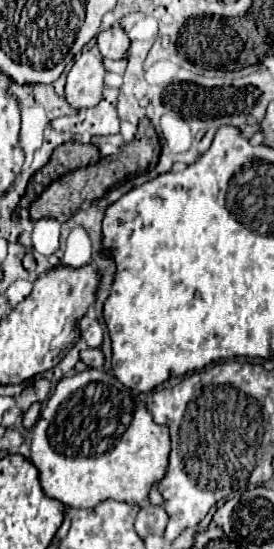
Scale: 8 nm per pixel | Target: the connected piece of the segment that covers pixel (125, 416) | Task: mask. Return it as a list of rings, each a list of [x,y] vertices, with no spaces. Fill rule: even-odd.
[[[88,368],[86,372],[66,376],[58,382],[54,394],[50,396],[46,408],[32,432],[32,454],[30,462],[38,468],[44,492],[60,500],[70,508],[94,508],[104,500],[118,500],[140,504],[148,500],[150,488],[166,472],[166,462],[170,454],[170,438],[166,426],[158,426],[150,412],[146,410],[144,396],[134,394],[130,388],[122,386],[116,376]]]

